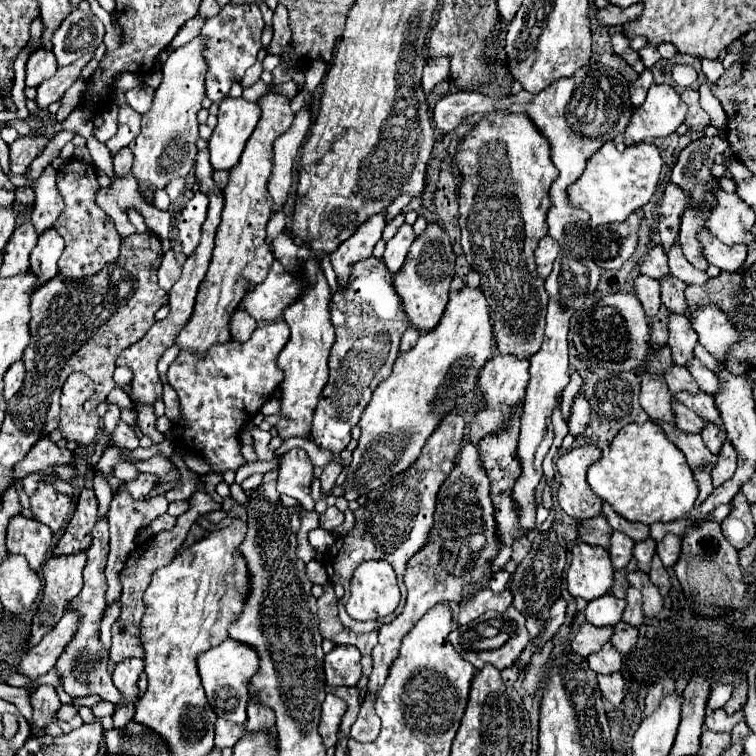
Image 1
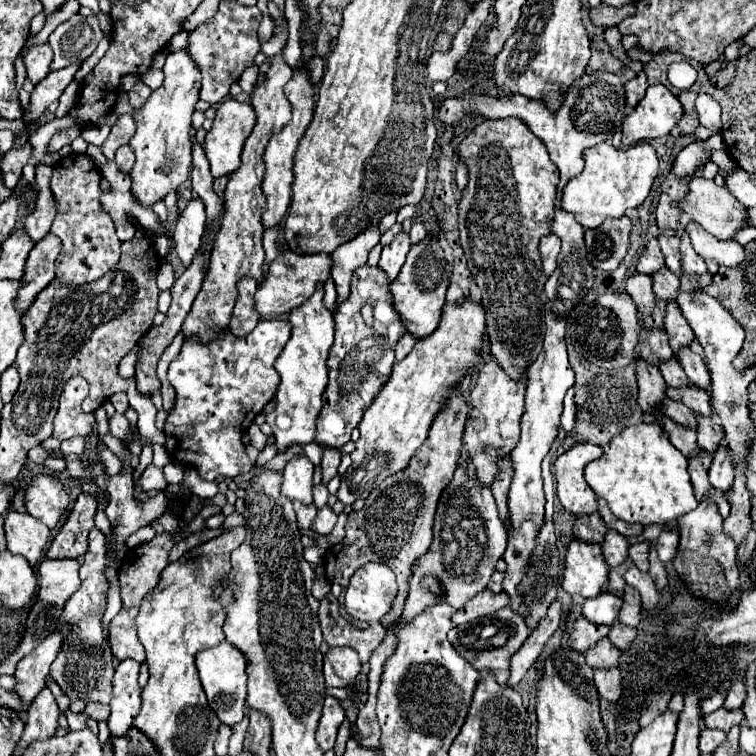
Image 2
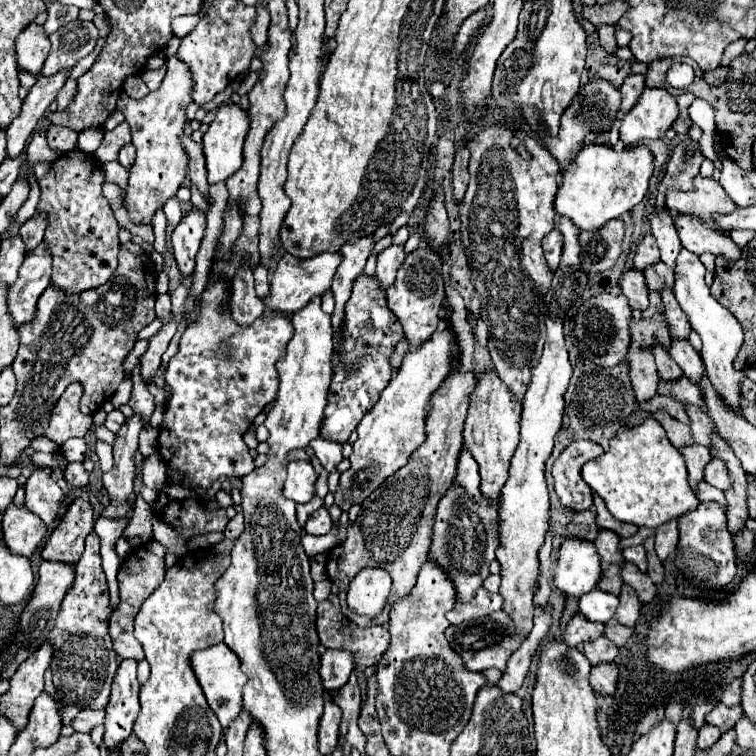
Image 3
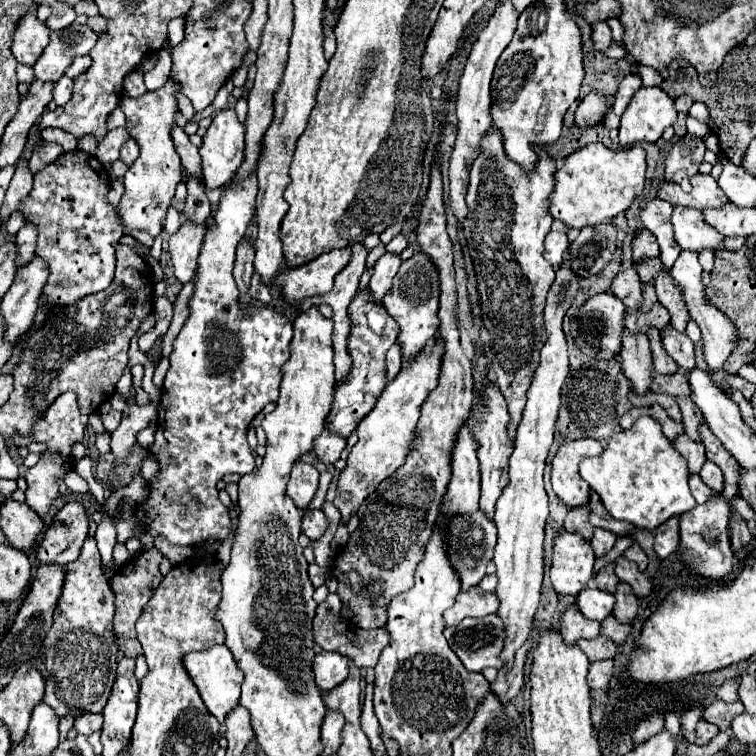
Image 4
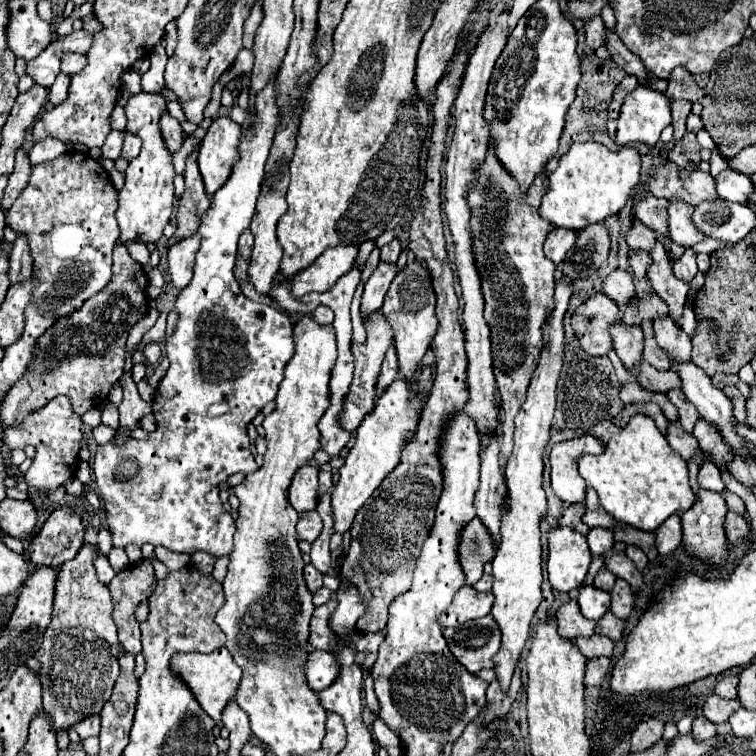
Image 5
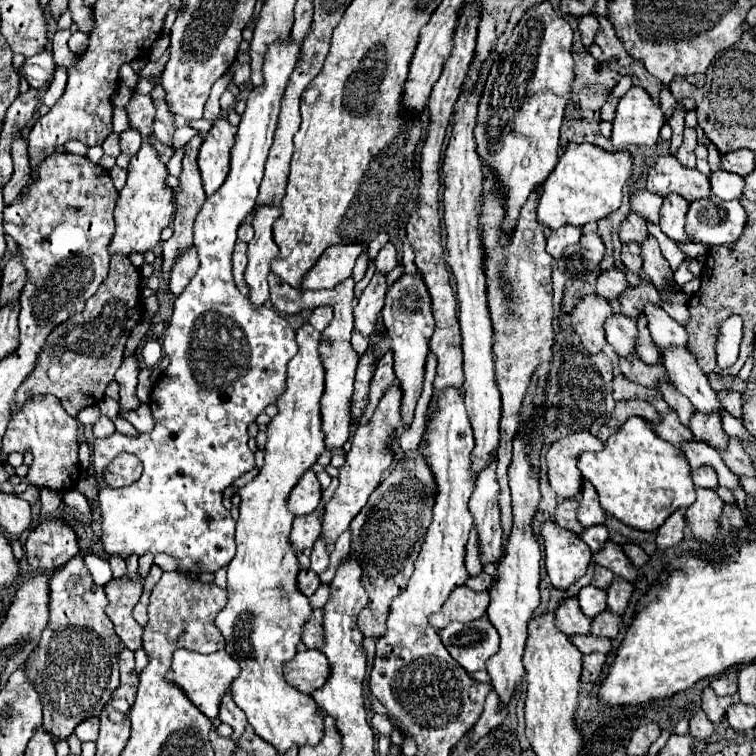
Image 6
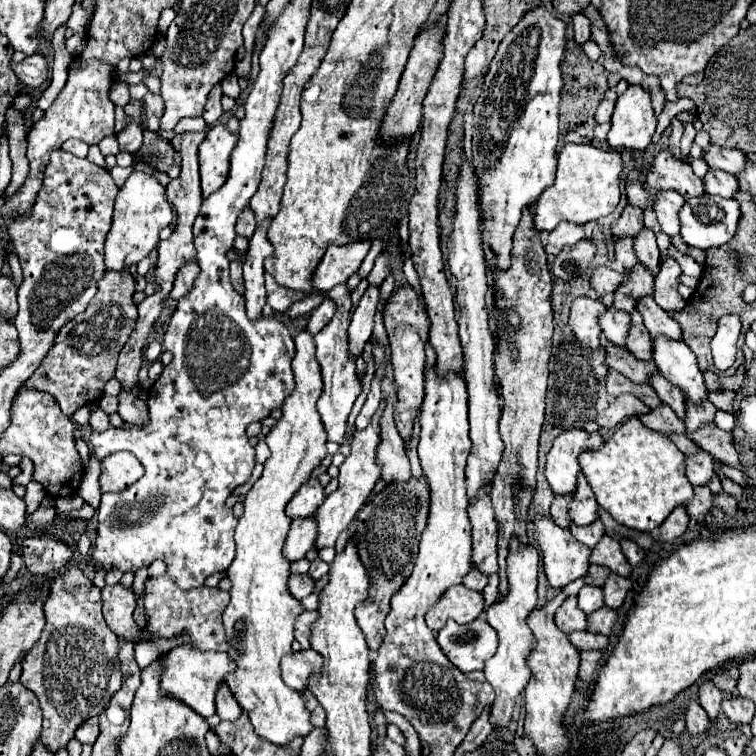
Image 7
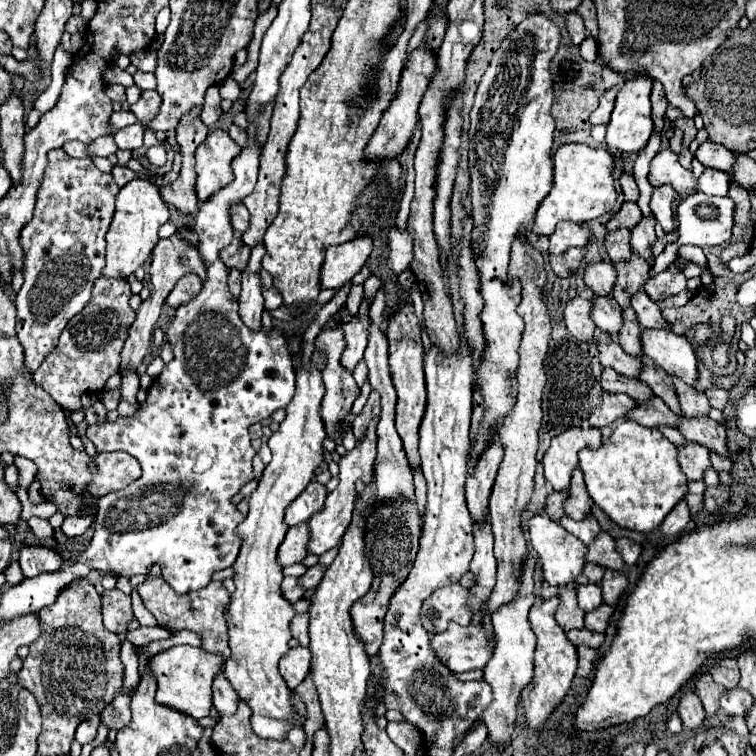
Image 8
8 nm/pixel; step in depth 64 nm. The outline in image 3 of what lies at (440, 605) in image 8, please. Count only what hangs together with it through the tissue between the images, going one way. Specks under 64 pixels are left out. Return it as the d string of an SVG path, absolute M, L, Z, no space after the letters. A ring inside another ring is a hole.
M480 588L470 602L458 604L454 610L450 610L446 614L446 618L452 624L462 624L466 620L476 620L480 616L488 616L488 614L500 610L502 608L502 602L504 600L502 600L500 594L492 594L492 592L486 592L484 588Z

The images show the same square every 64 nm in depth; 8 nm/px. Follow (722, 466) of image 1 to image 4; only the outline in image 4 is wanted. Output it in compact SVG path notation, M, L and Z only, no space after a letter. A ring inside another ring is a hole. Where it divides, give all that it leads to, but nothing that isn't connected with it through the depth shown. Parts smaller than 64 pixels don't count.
M706 462L704 464L704 468L700 470L700 478L712 488L712 490L718 490L718 492L722 492L724 490L724 474L722 474L722 470L718 468L718 464L714 464L714 462Z

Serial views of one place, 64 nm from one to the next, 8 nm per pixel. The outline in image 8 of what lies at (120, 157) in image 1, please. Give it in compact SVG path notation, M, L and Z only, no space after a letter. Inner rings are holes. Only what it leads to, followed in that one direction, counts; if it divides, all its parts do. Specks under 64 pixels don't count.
M130 124L114 134L114 140L120 150L138 150L142 146L142 136L144 136L144 126L142 124Z

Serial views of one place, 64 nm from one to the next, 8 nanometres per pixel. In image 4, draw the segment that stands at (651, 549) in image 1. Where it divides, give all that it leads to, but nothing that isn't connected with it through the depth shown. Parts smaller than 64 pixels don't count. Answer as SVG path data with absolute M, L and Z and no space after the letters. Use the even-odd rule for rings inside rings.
M632 544L632 546L624 552L624 556L626 556L628 560L636 562L638 568L642 568L642 572L646 570L646 554L644 554L644 550L642 550L638 544Z

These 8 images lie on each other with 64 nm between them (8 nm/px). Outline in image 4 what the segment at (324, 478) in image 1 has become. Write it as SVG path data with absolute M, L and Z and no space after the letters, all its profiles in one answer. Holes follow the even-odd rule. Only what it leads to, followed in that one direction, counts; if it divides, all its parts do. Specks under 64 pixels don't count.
M326 430L314 440L314 454L324 464L336 464L344 448L346 448L346 438L330 436L330 432Z

